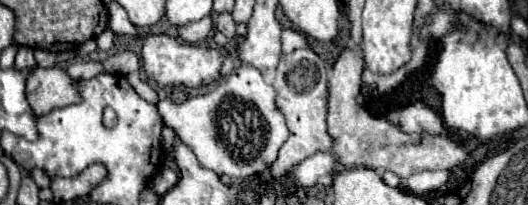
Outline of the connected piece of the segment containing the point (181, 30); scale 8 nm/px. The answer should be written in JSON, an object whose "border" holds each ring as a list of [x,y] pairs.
{"border":[[[204,17],[200,21],[192,21],[190,25],[182,25],[178,27],[178,37],[190,45],[198,45],[198,43],[204,43],[208,33],[212,29],[212,19],[210,17]]]}

